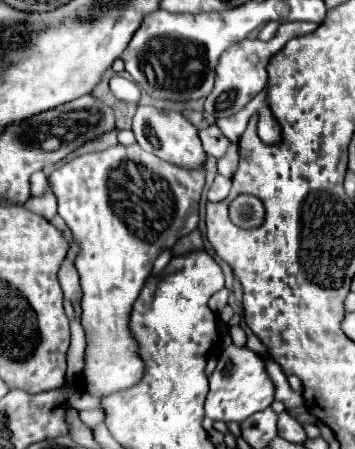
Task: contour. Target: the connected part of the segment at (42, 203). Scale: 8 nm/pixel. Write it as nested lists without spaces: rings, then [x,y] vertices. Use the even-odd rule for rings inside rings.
[[[48,183],[48,189],[46,189],[46,193],[44,193],[42,197],[32,195],[32,197],[24,203],[24,207],[26,207],[28,211],[32,211],[32,213],[36,213],[36,215],[42,215],[44,219],[48,219],[48,221],[50,221],[50,219],[56,215],[56,209],[58,209],[56,195],[52,193],[50,183]]]

